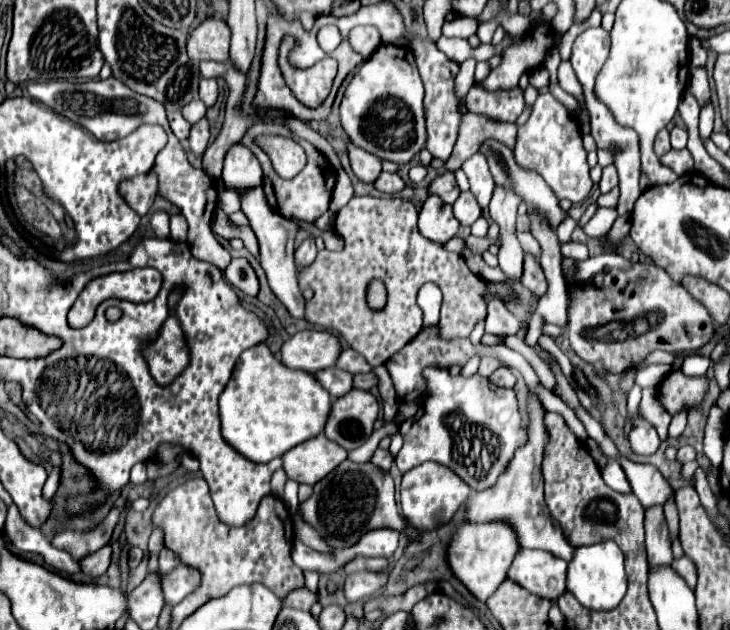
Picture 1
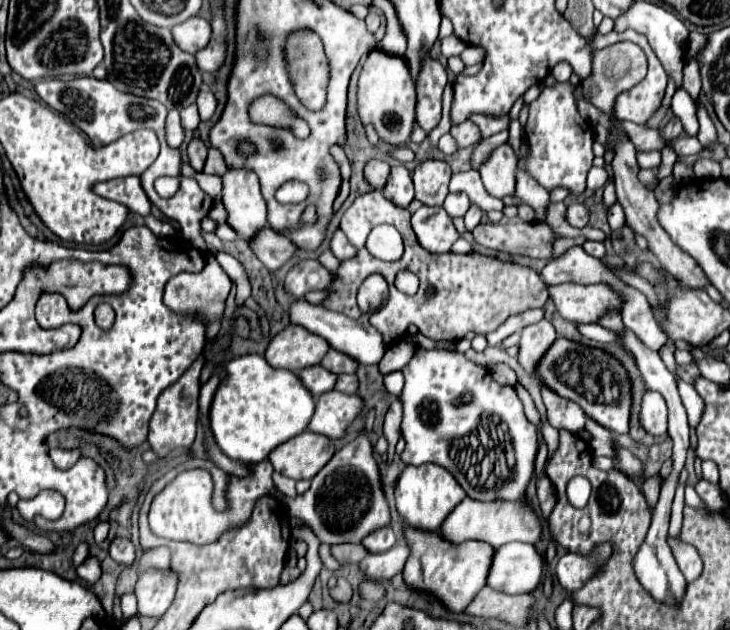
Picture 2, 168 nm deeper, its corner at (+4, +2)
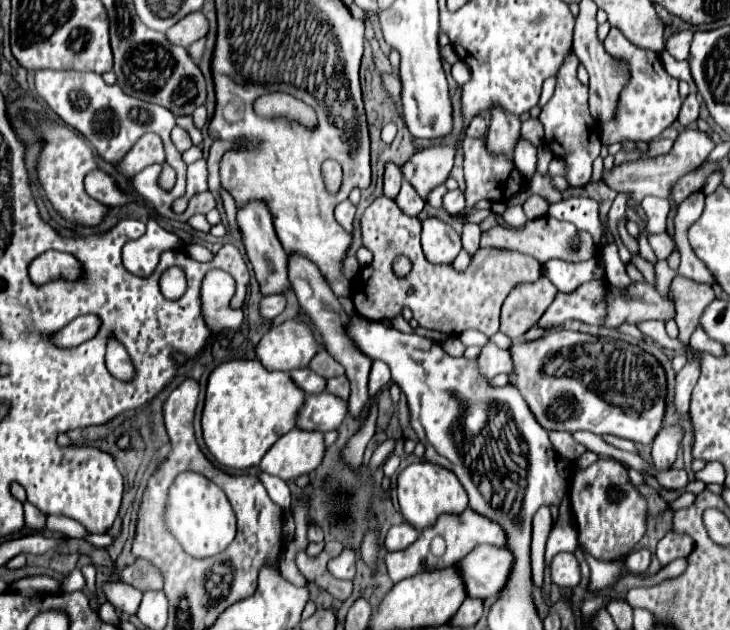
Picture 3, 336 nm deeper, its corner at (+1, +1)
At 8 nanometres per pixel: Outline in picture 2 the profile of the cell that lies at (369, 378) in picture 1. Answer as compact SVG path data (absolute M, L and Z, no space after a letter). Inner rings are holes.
M339 374L335 390L341 390L345 394L355 394L359 390L359 378L357 378L357 374Z

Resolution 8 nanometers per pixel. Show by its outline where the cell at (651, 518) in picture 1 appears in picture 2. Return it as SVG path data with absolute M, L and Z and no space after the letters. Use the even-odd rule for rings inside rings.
M651 476L649 482L643 484L643 494L645 494L649 510L653 510L653 506L657 504L657 498L659 498L659 478L657 476Z

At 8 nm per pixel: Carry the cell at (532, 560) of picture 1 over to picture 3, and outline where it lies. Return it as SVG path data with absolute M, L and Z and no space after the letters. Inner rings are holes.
M480 545L456 563L468 597L486 599L502 591L512 569L512 553L506 547Z

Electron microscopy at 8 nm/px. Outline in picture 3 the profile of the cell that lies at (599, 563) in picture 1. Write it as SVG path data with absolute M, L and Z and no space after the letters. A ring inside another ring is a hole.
M558 553L550 561L550 577L558 587L574 587L580 583L580 567L574 553Z

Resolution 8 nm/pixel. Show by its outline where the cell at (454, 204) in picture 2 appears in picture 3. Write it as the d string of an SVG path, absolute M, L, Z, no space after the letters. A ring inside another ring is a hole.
M454 189L454 191L448 191L444 197L442 197L442 207L446 213L454 215L454 213L460 213L464 207L466 207L466 201L464 201L464 193L460 189Z

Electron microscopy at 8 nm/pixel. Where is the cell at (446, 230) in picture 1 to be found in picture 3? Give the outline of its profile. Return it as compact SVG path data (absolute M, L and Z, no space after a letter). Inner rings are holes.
M426 219L422 223L422 249L430 263L452 263L460 249L460 235L440 219Z

